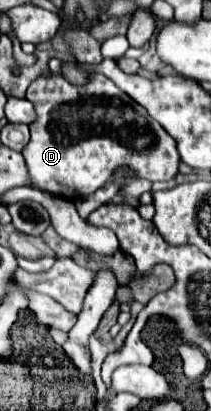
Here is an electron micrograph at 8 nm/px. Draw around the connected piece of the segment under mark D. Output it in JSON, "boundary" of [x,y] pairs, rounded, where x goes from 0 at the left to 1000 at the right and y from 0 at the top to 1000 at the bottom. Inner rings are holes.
{"boundary":[[[450,178],[403,207],[336,207],[289,182],[185,187],[137,207],[128,241],[156,251],[175,290],[137,304],[147,338],[109,363],[109,382],[137,406],[147,445],[175,460],[270,479],[403,479],[460,465],[469,450],[507,445],[536,416],[592,397],[649,421],[649,431],[706,440],[801,440],[829,431],[848,401],[829,338],[697,280],[687,260],[640,251],[498,182]]]}

